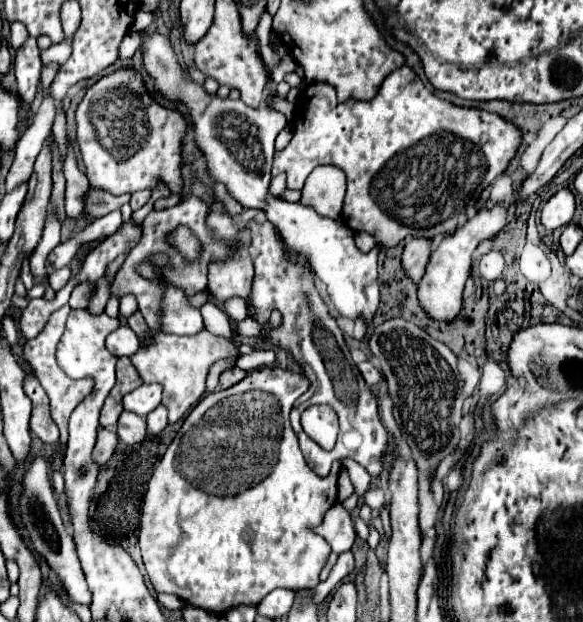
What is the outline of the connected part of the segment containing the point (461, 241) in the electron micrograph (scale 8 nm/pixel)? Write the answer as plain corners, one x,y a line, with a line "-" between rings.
502,203
494,205
492,209
482,207
474,219
470,219
464,227
458,227
454,235
448,235
442,239
438,249
430,255
426,273
418,285
418,301
430,319
446,321
446,323
456,319
456,315
462,309
462,291
464,291
464,283
468,279
468,271
470,271
470,263
472,263
470,257
472,257
474,249
480,245
480,241
494,237
506,225
506,219
510,217
510,213
512,213
512,209

